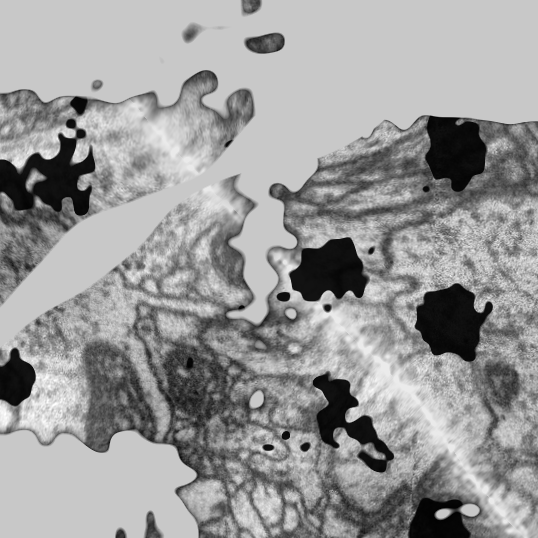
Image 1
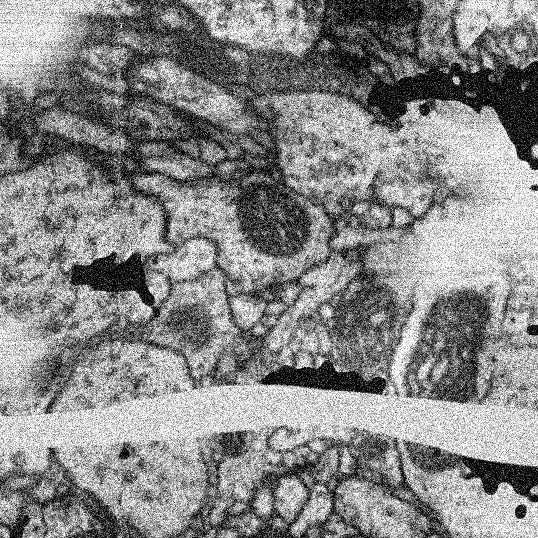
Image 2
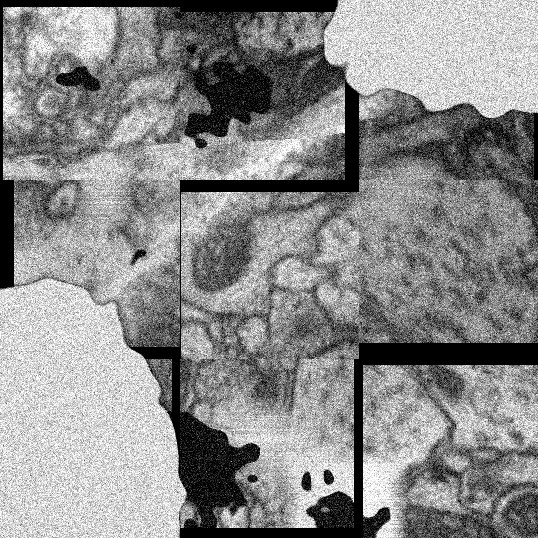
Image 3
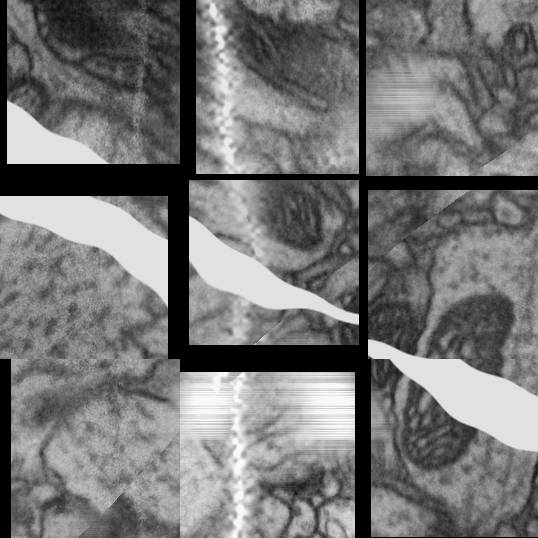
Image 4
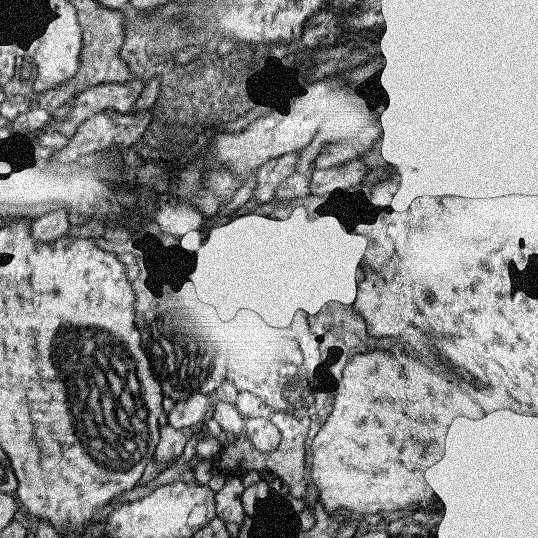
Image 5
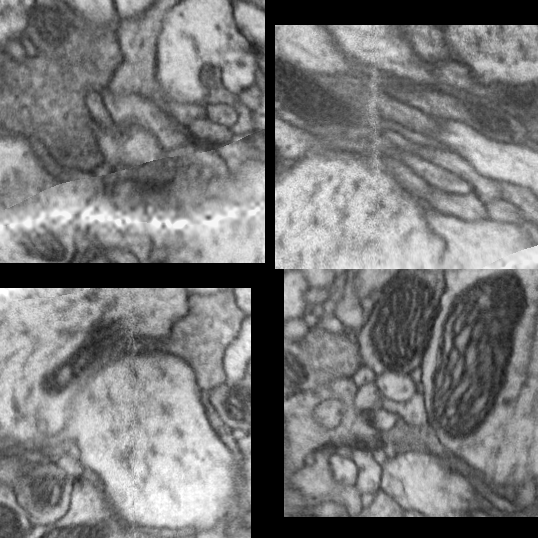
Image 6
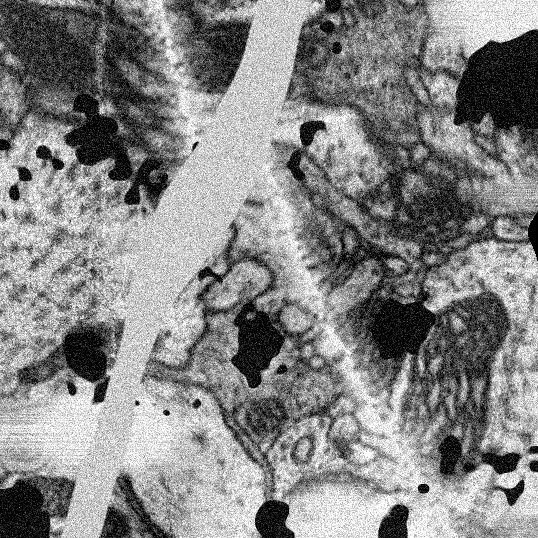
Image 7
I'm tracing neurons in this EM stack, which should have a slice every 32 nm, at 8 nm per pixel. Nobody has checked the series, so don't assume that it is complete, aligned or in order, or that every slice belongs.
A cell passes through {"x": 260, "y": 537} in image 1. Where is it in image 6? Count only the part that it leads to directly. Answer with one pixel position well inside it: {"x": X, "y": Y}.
{"x": 370, "y": 480}

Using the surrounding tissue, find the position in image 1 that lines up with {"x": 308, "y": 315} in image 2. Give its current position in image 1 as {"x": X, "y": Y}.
{"x": 256, "y": 372}

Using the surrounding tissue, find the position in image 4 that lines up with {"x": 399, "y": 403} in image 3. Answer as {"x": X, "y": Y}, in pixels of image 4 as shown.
{"x": 90, "y": 438}

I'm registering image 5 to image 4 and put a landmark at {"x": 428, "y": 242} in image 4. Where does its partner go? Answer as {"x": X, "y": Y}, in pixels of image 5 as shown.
{"x": 135, "y": 259}

